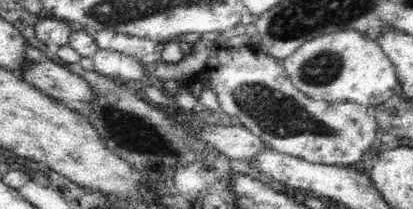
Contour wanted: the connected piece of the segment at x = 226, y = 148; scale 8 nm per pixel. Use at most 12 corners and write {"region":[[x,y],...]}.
{"region":[[239,124],[204,127],[204,140],[230,160],[268,148]]}

